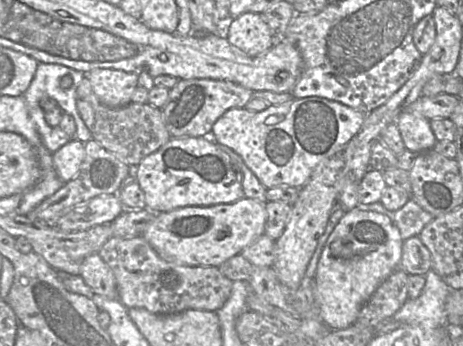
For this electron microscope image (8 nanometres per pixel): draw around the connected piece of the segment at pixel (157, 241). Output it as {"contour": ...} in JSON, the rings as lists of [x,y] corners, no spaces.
{"contour":[[[243,197],[230,204],[186,206],[155,213],[142,236],[165,261],[188,266],[218,267],[264,235],[266,202]]]}

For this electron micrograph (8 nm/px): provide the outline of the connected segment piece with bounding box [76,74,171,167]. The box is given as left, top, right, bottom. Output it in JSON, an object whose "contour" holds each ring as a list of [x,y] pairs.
{"contour":[[[86,74],[76,89],[76,107],[83,122],[91,132],[92,138],[130,167],[136,167],[143,158],[157,151],[171,139],[169,132],[166,129],[161,109],[154,107],[149,103],[129,103],[119,108],[105,106],[94,94]]]}

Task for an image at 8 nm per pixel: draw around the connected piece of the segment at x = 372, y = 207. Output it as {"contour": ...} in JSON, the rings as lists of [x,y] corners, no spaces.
{"contour":[[[412,198],[397,211],[387,210],[381,201],[366,205],[359,204],[358,207],[361,210],[374,211],[388,216],[399,229],[403,241],[419,236],[423,228],[435,218],[422,209]]]}

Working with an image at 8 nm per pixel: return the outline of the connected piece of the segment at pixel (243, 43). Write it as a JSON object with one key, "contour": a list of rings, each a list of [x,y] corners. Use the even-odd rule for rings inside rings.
{"contour":[[[247,12],[225,23],[228,42],[247,56],[265,53],[274,45],[274,36],[263,16]]]}

